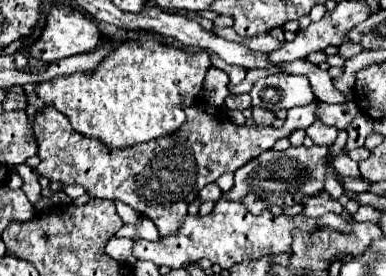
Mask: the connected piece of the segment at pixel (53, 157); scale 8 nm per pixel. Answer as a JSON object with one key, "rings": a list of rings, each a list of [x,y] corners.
{"rings":[[[197,101],[191,107],[185,107],[187,123],[179,129],[179,133],[159,137],[159,141],[133,145],[131,149],[107,149],[101,141],[75,133],[63,113],[45,105],[37,111],[33,121],[33,131],[39,143],[37,155],[41,157],[37,171],[49,181],[81,185],[89,197],[119,199],[133,207],[139,215],[151,219],[161,235],[171,235],[181,229],[183,217],[187,217],[187,205],[197,199],[197,193],[207,183],[213,183],[227,171],[235,173],[241,165],[271,149],[277,139],[289,137],[295,129],[307,129],[317,119],[315,103],[319,101],[289,109],[285,125],[275,129],[235,125],[219,107]]]}

